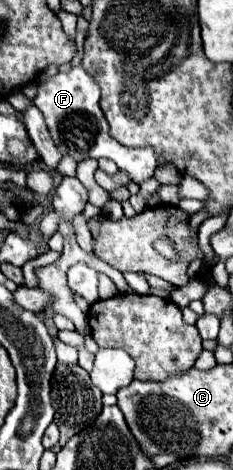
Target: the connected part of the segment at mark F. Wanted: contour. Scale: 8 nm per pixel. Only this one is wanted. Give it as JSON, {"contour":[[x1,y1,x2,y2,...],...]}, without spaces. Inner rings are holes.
{"contour":[[74,66,68,72,58,72,50,80,40,82,32,104,44,114,50,136,64,156,70,156,76,162,82,162,86,158,108,158,116,162,122,172,130,174,136,184,142,184,144,180,152,178,156,170,156,156,152,148,126,148,118,144,110,136,110,126,106,122,106,116,102,114,98,100,98,82,94,82,94,78,84,70,84,66]]}

